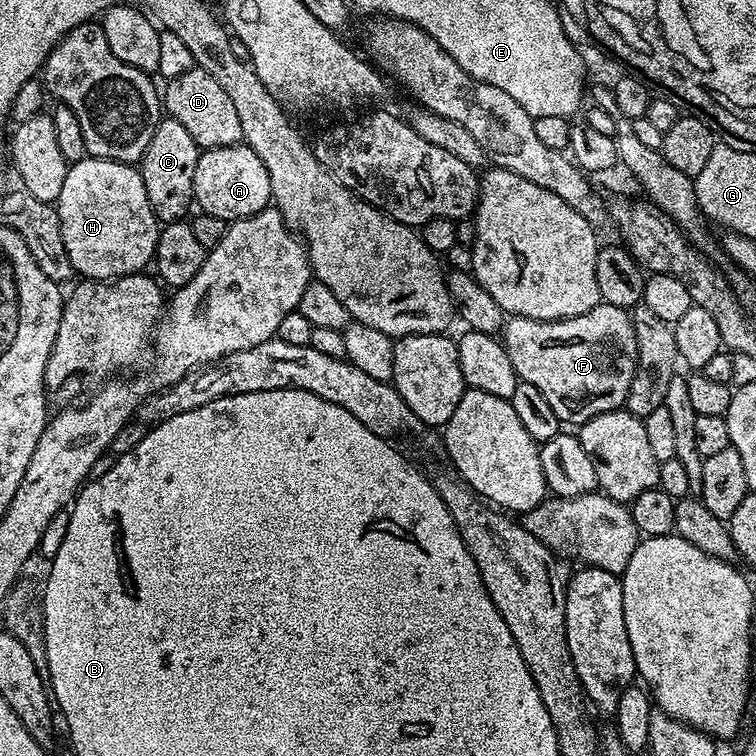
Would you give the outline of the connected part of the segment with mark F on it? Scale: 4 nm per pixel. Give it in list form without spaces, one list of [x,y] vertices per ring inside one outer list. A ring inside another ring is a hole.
[[[601,302],[594,306],[594,310],[565,320],[528,320],[524,316],[508,316],[502,329],[502,343],[506,354],[510,354],[510,362],[514,362],[517,377],[523,383],[535,386],[565,425],[579,426],[598,414],[624,408],[624,399],[634,378],[637,353],[632,317],[625,309]]]

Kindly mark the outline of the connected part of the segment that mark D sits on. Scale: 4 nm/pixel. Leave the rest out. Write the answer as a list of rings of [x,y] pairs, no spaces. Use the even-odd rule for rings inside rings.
[[[193,66],[190,70],[186,70],[186,74],[167,81],[163,85],[162,108],[171,119],[182,122],[182,126],[186,126],[190,138],[194,138],[194,142],[201,150],[234,146],[244,139],[242,125],[238,122],[238,113],[234,111],[234,102],[230,102],[230,94],[226,94],[226,90],[222,90],[222,86],[218,86],[218,82],[214,82],[214,78],[210,78],[210,74],[206,74],[206,70],[201,68]]]

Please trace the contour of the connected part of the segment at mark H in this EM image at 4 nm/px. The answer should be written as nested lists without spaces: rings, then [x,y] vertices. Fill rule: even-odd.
[[[87,155],[76,164],[69,164],[66,183],[55,205],[62,222],[62,242],[66,242],[73,273],[80,275],[81,272],[81,277],[89,280],[115,280],[118,276],[131,276],[147,269],[147,264],[149,267],[153,263],[160,228],[150,198],[146,198],[139,167]]]

